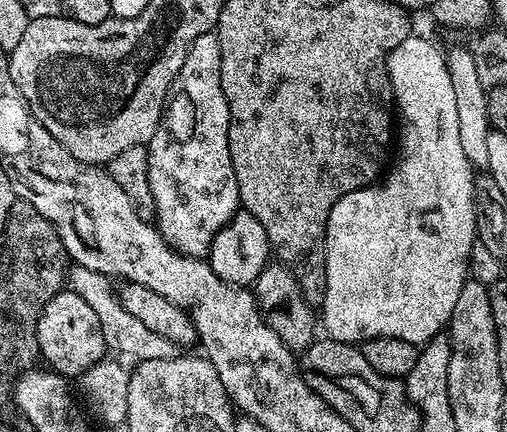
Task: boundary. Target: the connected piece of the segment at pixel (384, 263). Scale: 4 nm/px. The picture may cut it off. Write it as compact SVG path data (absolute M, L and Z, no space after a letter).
M409 34L402 42L398 42L398 46L394 46L394 50L388 55L388 77L392 79L392 94L395 107L398 109L400 157L397 158L393 168L391 165L387 169L383 179L338 198L338 202L334 202L334 206L330 210L330 218L326 222L322 245L324 269L326 270L322 328L323 331L324 328L328 331L325 333L331 339L343 344L359 345L370 338L385 336L386 338L402 338L411 344L423 346L447 329L448 322L454 314L454 302L458 302L458 294L462 294L464 281L469 279L472 246L478 240L478 191L476 192L475 186L472 185L472 175L474 175L472 163L462 151L462 141L458 138L458 102L454 102L454 82L452 81L452 73L448 71L445 53L440 53L426 37Z

